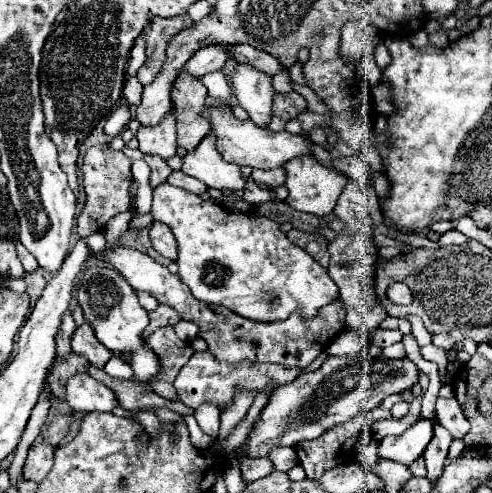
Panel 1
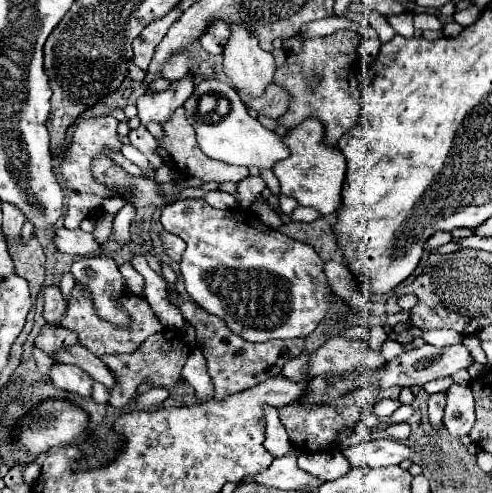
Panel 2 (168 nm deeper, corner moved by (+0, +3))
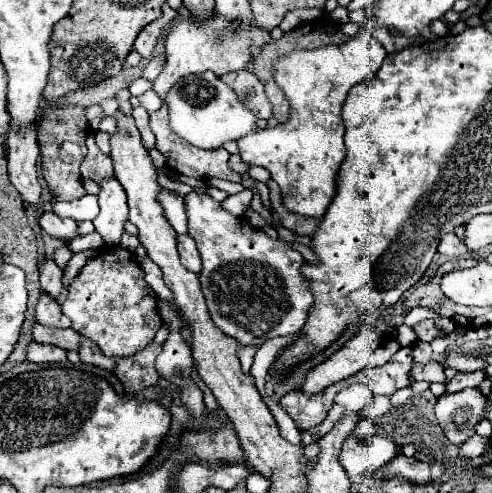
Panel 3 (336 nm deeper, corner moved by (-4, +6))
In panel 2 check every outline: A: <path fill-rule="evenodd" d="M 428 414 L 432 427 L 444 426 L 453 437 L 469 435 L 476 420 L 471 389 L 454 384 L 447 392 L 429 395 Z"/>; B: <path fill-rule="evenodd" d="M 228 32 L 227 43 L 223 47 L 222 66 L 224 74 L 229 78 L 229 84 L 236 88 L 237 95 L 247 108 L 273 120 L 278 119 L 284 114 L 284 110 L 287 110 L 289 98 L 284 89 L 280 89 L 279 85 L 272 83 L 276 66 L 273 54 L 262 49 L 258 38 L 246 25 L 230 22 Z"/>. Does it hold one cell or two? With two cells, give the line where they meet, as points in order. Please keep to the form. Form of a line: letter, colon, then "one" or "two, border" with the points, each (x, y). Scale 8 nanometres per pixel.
A: two, border (446, 392), (441, 418), (443, 425)
B: two, border (271, 83), (256, 96), (237, 90)

